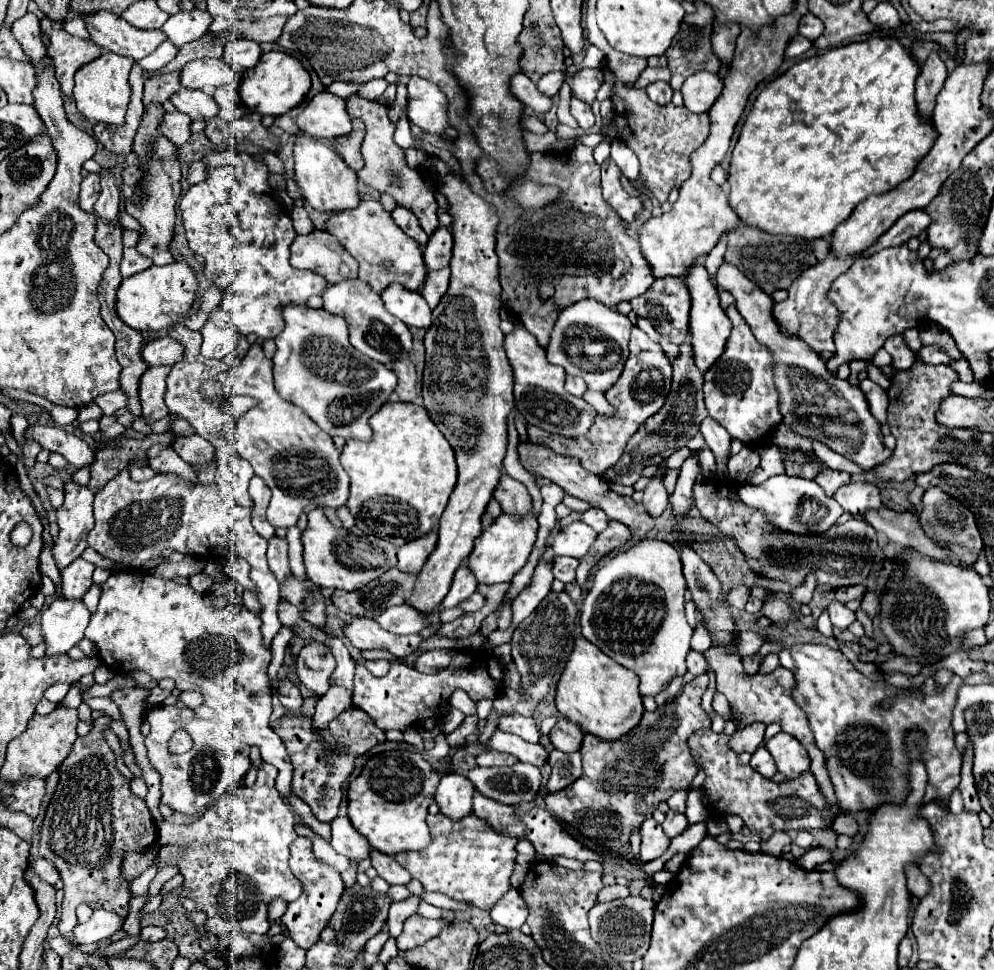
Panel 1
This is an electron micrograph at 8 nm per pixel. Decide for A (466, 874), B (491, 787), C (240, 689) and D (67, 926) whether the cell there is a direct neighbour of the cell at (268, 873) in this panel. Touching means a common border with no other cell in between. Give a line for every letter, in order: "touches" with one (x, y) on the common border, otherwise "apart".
A: apart
B: apart
C: touches (275, 779)
D: touches (157, 832)

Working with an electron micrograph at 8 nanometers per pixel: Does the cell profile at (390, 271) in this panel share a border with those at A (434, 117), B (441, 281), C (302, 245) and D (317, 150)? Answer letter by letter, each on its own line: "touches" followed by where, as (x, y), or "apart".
A: apart
B: touches (424, 281)
C: touches (345, 249)
D: touches (348, 208)

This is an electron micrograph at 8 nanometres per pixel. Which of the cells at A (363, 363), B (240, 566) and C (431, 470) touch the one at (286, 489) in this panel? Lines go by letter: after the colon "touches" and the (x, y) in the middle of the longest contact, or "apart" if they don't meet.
A: touches (296, 404)
B: apart
C: touches (346, 474)

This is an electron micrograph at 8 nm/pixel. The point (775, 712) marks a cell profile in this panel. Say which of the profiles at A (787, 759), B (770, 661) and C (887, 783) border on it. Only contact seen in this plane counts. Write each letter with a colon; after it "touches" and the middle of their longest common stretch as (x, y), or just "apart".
A: touches (800, 744)
B: touches (769, 672)
C: touches (814, 740)

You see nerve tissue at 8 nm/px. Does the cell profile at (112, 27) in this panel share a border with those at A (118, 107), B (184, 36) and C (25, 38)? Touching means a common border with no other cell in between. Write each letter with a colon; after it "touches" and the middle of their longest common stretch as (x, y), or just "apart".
A: touches (121, 55)
B: touches (164, 33)
C: apart

